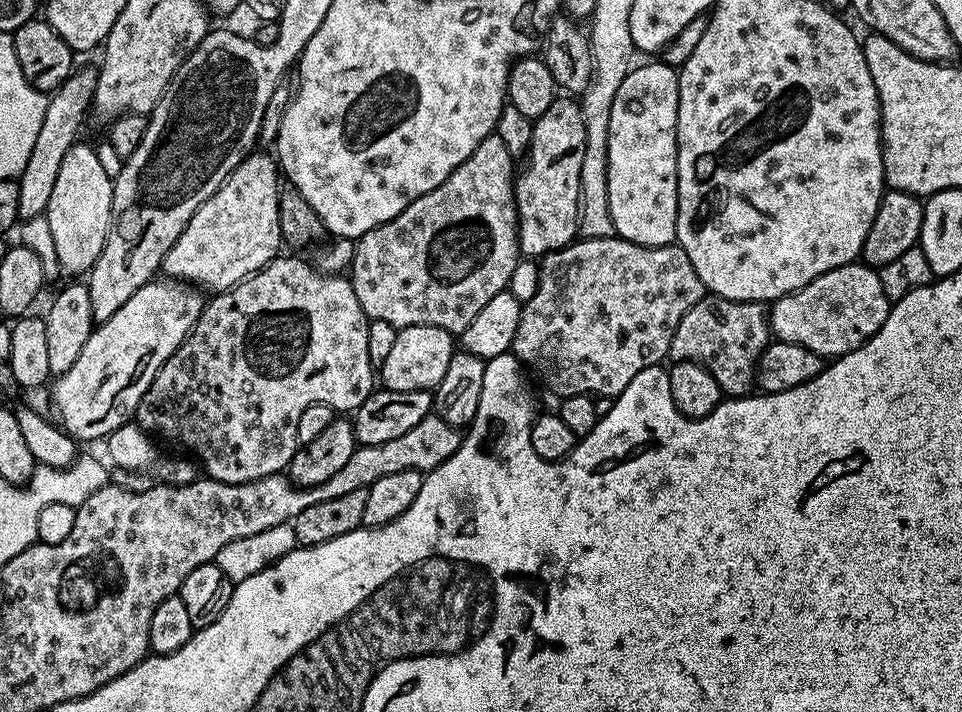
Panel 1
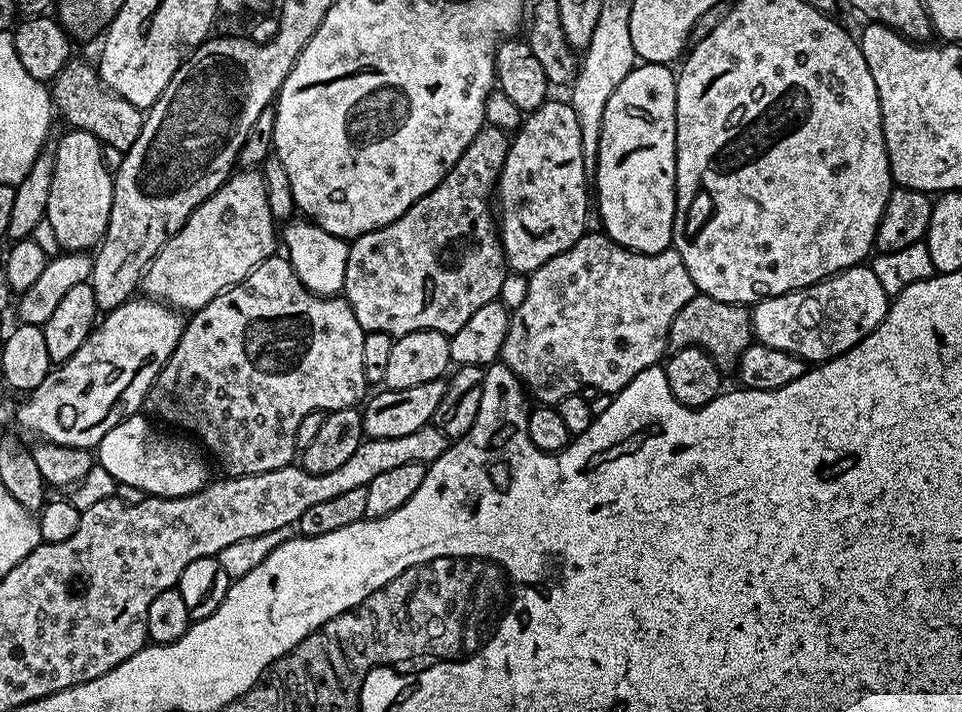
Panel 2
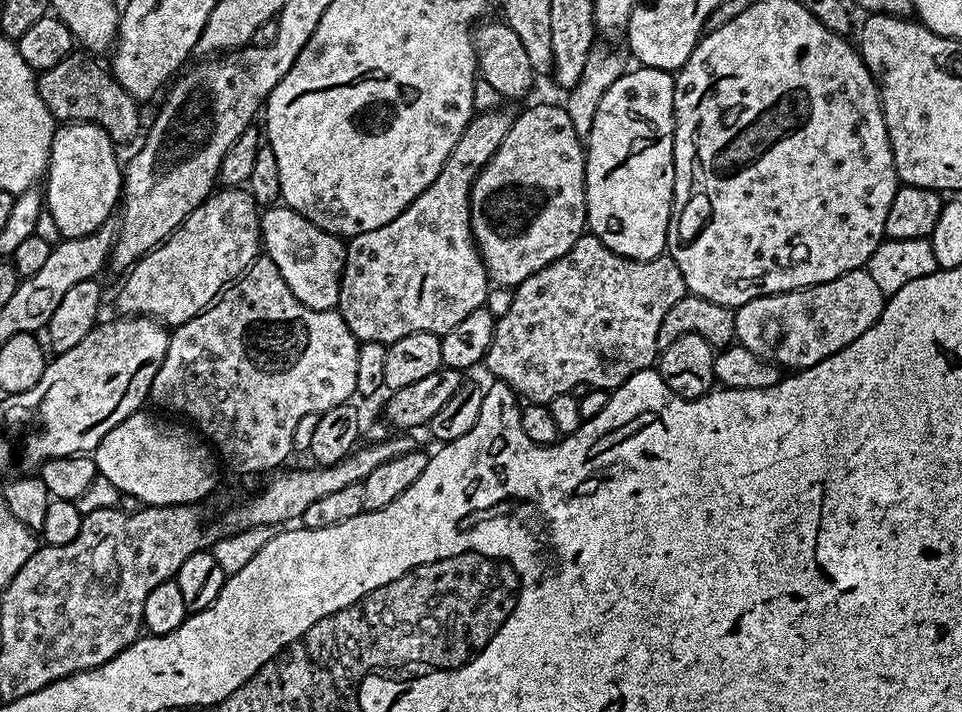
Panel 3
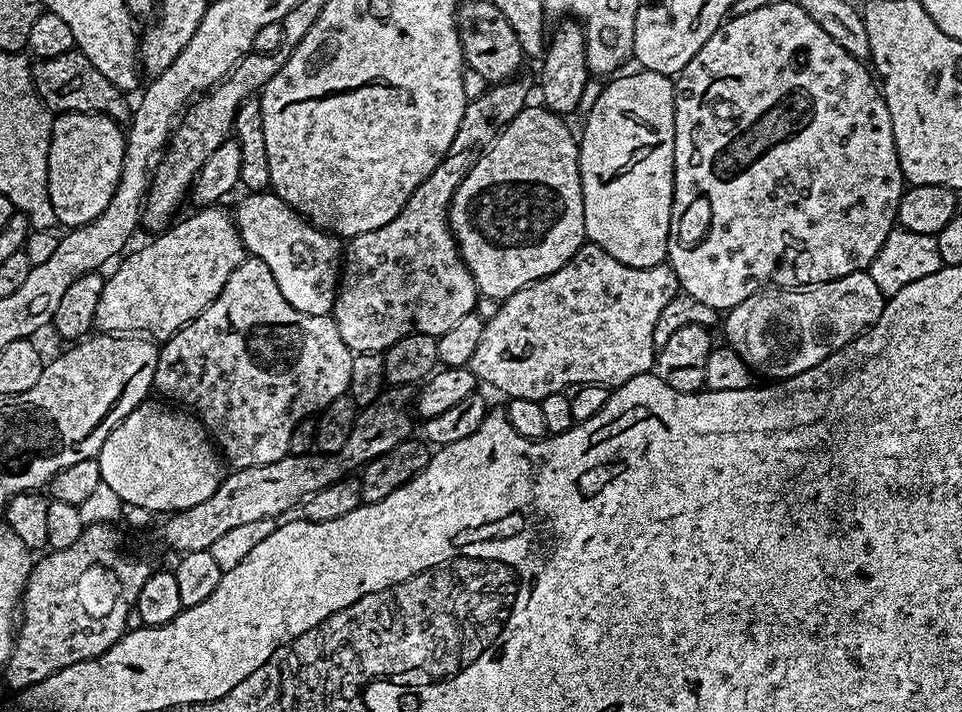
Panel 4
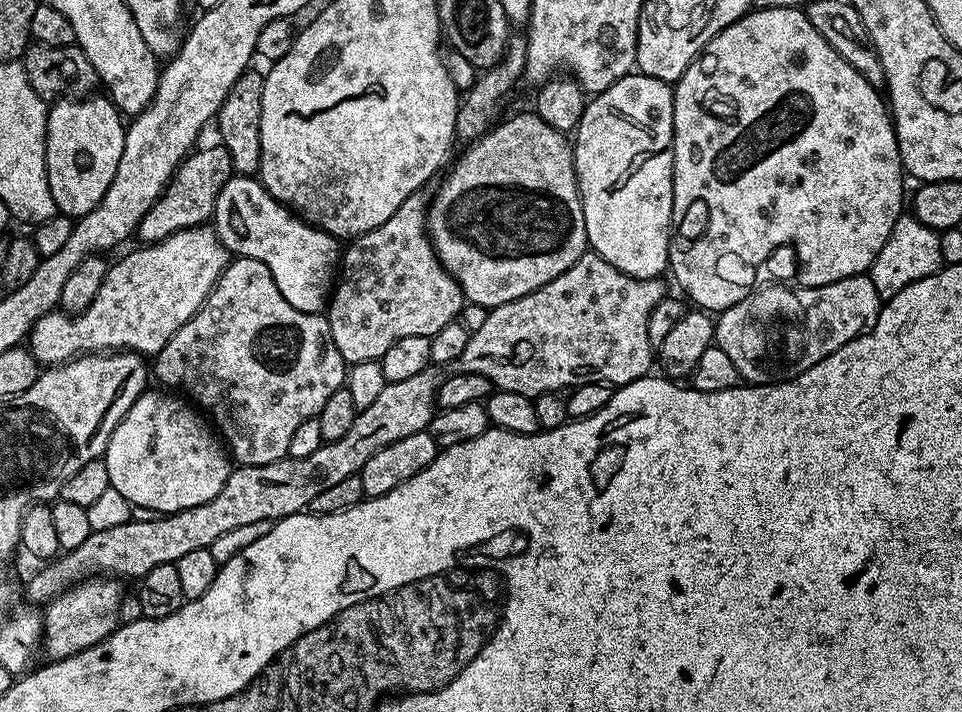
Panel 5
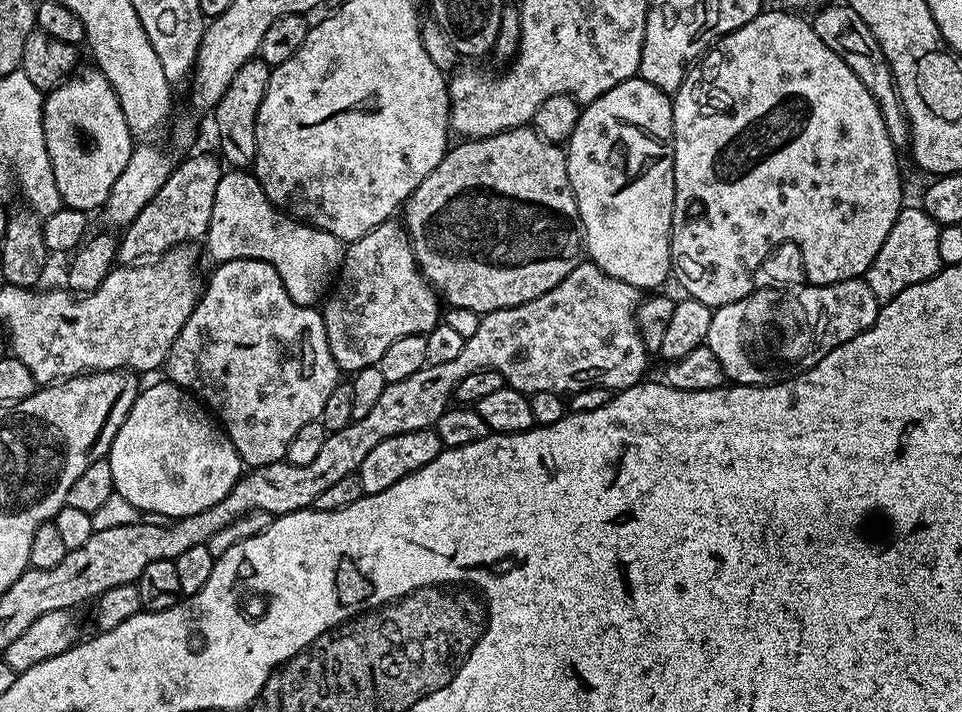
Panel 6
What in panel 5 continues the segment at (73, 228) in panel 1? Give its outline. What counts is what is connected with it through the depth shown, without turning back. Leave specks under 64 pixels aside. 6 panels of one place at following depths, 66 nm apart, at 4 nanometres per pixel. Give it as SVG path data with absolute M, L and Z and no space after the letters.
M89 94L83 98L60 98L49 107L45 164L48 167L50 194L56 203L57 213L79 218L94 210L98 202L102 202L102 194L106 194L106 190L110 190L110 182L114 182L118 158L122 158L125 127L120 109L104 94Z

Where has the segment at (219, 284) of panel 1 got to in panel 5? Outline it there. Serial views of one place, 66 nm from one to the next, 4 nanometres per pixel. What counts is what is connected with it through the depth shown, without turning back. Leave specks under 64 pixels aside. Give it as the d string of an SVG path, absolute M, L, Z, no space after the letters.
M201 226L175 232L157 244L140 246L137 252L121 258L108 269L106 278L90 306L85 312L72 315L53 310L32 325L26 344L33 358L41 366L65 364L85 354L99 354L113 350L139 352L145 358L155 357L166 342L200 308L203 308L212 287L230 263L230 253L216 237L215 227Z

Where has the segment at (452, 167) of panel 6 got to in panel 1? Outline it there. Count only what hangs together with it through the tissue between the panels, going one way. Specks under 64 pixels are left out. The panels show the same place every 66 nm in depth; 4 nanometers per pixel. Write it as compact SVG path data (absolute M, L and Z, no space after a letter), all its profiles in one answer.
M558 98L533 123L532 141L526 153L528 169L514 184L520 250L525 257L543 258L577 239L582 154L586 154L586 122L582 122L580 105L572 98Z

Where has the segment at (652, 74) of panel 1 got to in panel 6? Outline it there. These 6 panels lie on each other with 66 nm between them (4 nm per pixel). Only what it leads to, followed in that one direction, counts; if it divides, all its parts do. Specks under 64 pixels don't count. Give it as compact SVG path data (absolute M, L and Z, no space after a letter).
M633 78L614 86L614 90L606 90L594 102L583 105L578 126L574 126L574 134L566 141L568 158L568 177L574 190L574 198L578 202L580 227L584 229L584 244L589 252L591 263L597 264L606 274L618 278L622 282L630 282L630 286L641 290L656 290L659 284L670 280L672 270L672 211L674 210L674 170L672 169L672 102L669 93L658 90L658 86L650 86L650 82Z

